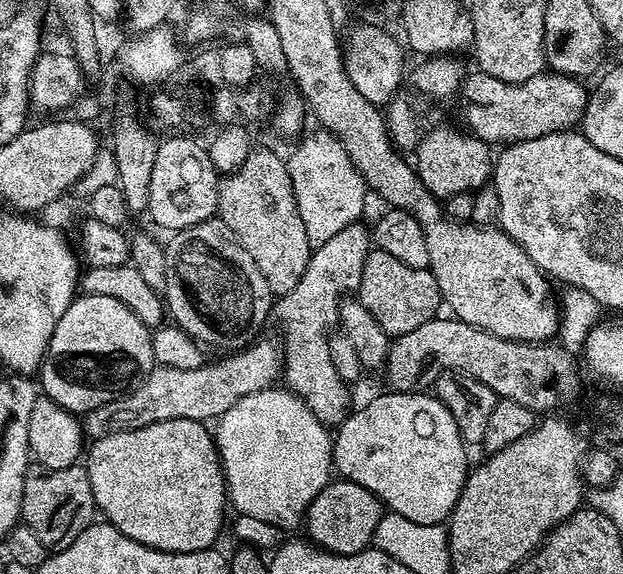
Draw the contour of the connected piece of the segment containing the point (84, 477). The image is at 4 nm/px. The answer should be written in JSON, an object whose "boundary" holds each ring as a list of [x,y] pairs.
{"boundary":[[[77,463],[65,470],[40,467],[26,475],[26,487],[22,487],[22,521],[30,527],[30,531],[34,531],[34,535],[38,535],[38,539],[42,539],[42,547],[52,553],[61,553],[66,547],[70,547],[74,539],[78,539],[78,535],[82,535],[82,531],[93,524],[95,517],[92,516],[97,516],[97,513],[94,491],[90,487],[90,475],[83,464]]]}

